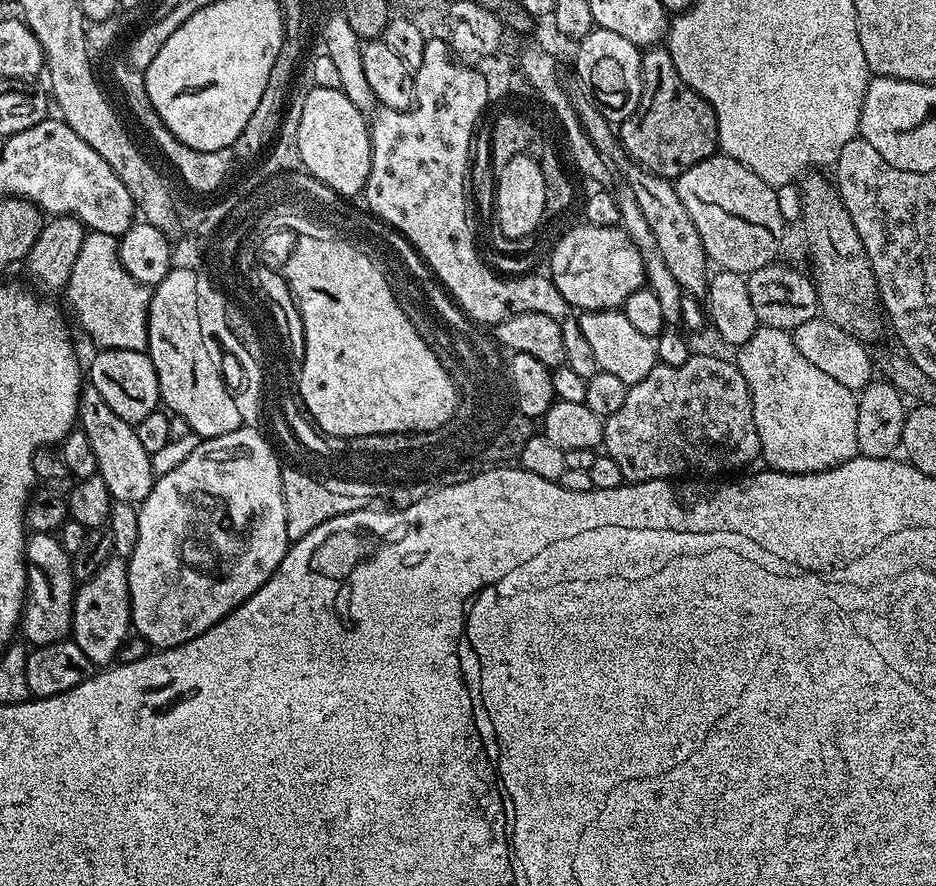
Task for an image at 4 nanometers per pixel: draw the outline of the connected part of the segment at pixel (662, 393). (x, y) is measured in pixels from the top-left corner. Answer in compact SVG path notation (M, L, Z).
M692 354L682 366L668 366L657 363L656 368L650 370L650 374L646 374L646 378L642 378L642 382L629 387L626 402L622 402L622 407L604 420L604 443L602 448L610 458L614 458L614 462L618 462L618 470L622 470L625 481L634 484L641 484L647 480L688 478L691 477L688 476L691 472L739 473L736 472L739 468L744 468L747 464L752 464L755 460L759 461L761 459L760 439L758 438L758 430L754 422L754 410L752 409L752 395L746 386L746 378L742 378L742 370L731 359L723 360L720 356L698 356L698 354Z

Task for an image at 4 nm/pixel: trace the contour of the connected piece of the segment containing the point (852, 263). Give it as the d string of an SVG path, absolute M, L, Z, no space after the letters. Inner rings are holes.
M824 174L805 175L801 206L804 236L808 239L808 252L812 255L811 271L822 316L862 342L877 341L883 328L886 328L886 320L882 315L876 275L866 254L866 246L862 246L862 238L858 238L858 230L844 209L835 183L829 177L827 180Z

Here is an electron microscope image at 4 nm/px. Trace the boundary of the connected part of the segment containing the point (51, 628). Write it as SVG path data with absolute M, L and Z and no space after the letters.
M32 532L24 545L24 559L28 570L28 587L18 625L22 636L24 632L23 639L32 646L69 639L72 634L72 600L78 587L78 581L72 575L72 557L62 550L55 535Z

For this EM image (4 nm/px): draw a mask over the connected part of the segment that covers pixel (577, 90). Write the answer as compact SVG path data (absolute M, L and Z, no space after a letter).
M579 86L567 89L570 102L580 119L581 126L589 136L589 141L597 147L601 155L609 161L624 159L620 164L620 172L624 175L623 183L638 200L639 209L643 217L650 224L650 229L657 238L658 247L665 259L666 266L670 268L671 274L689 296L703 297L708 291L708 277L710 275L710 261L706 250L702 246L702 238L698 234L698 226L686 214L686 206L682 206L682 198L678 198L675 183L667 176L655 176L653 172L647 172L645 168L625 158L626 153L618 143L617 133L613 125L604 117L603 111L598 107L595 100Z

